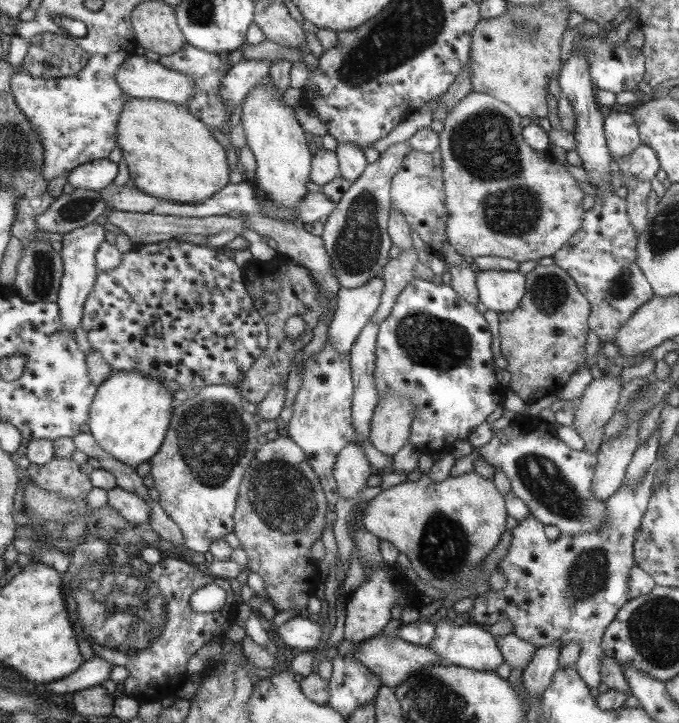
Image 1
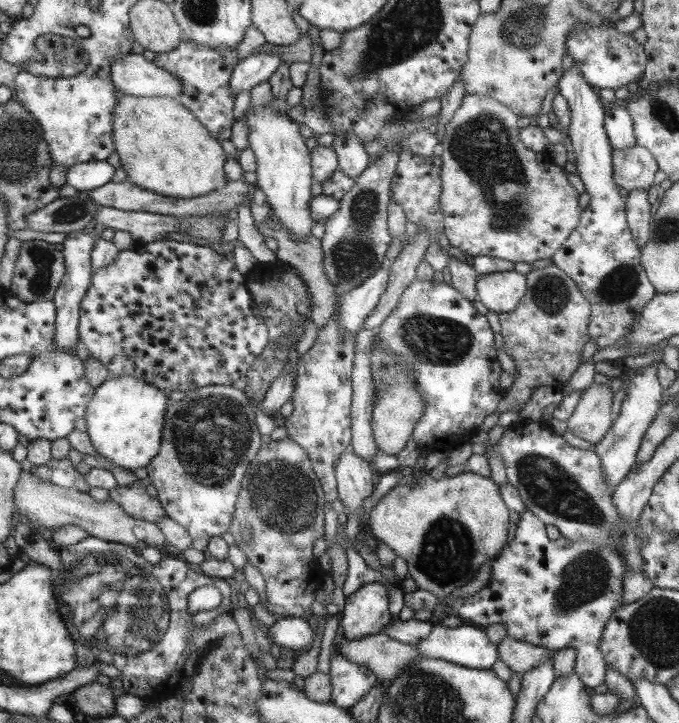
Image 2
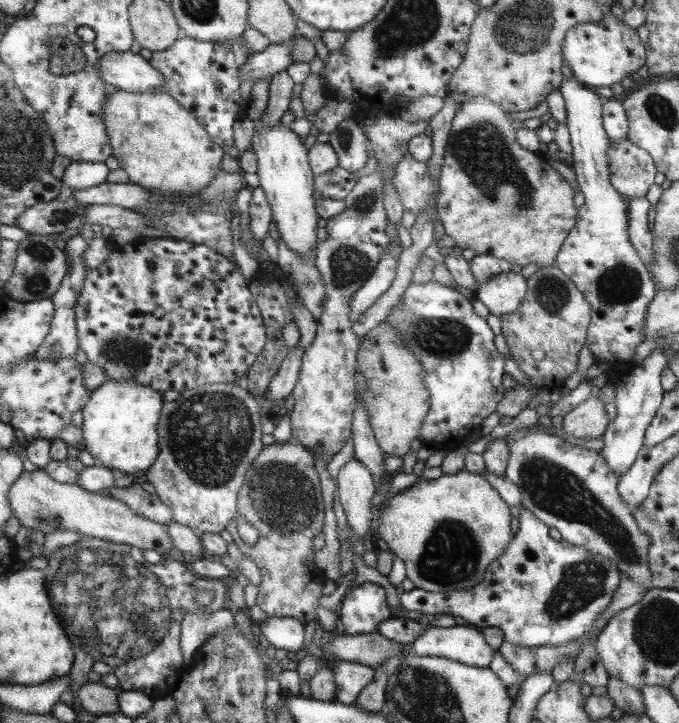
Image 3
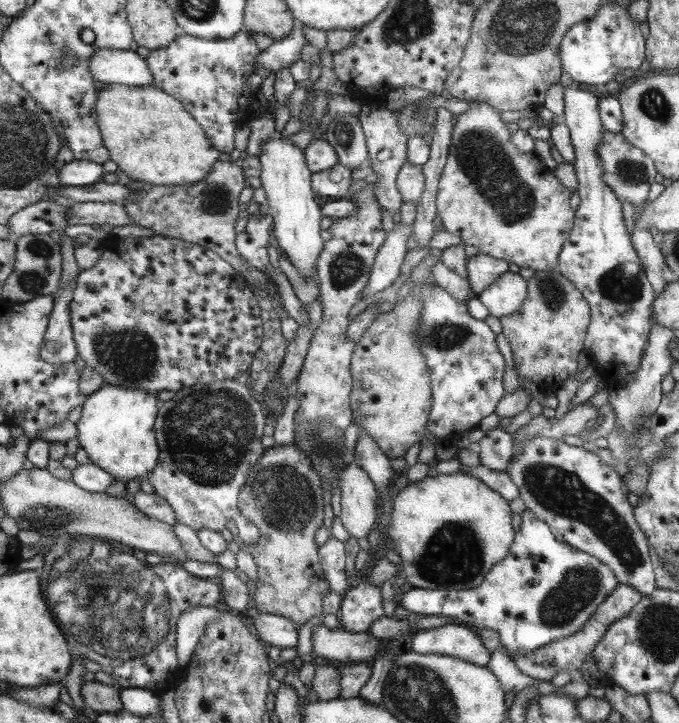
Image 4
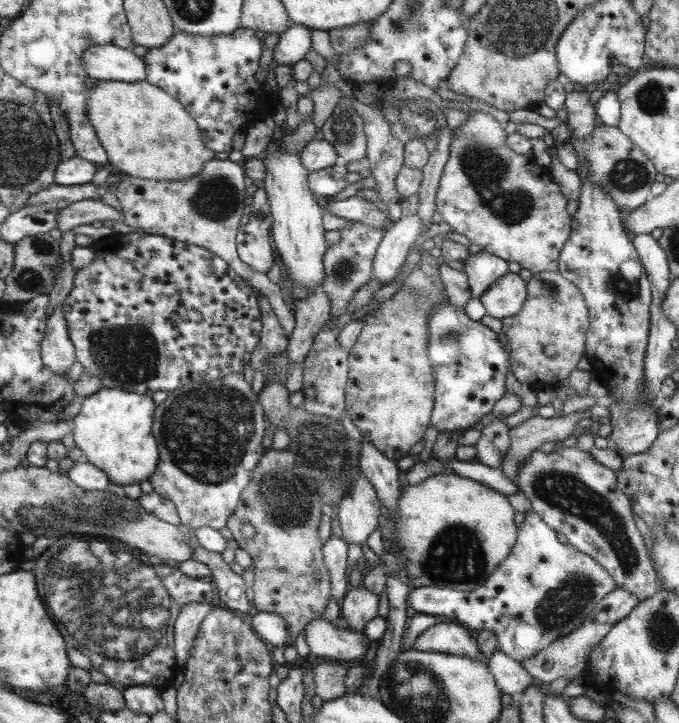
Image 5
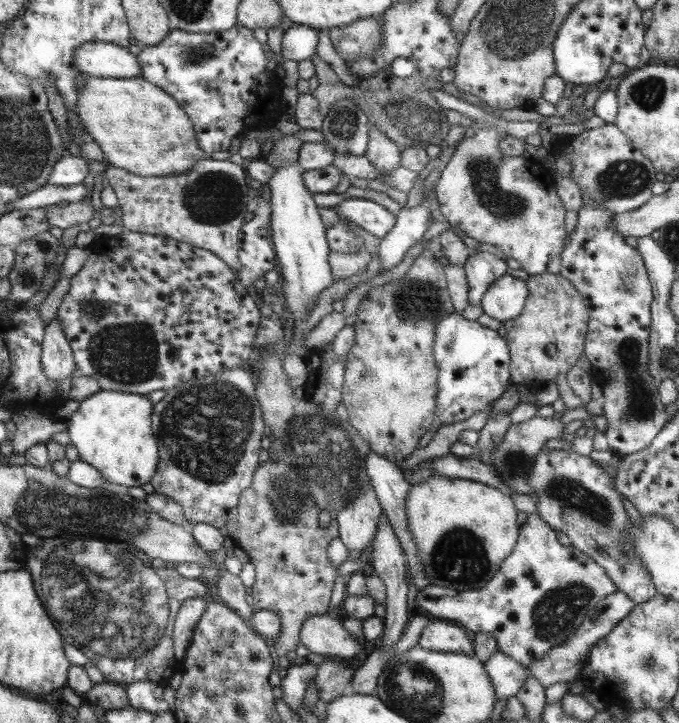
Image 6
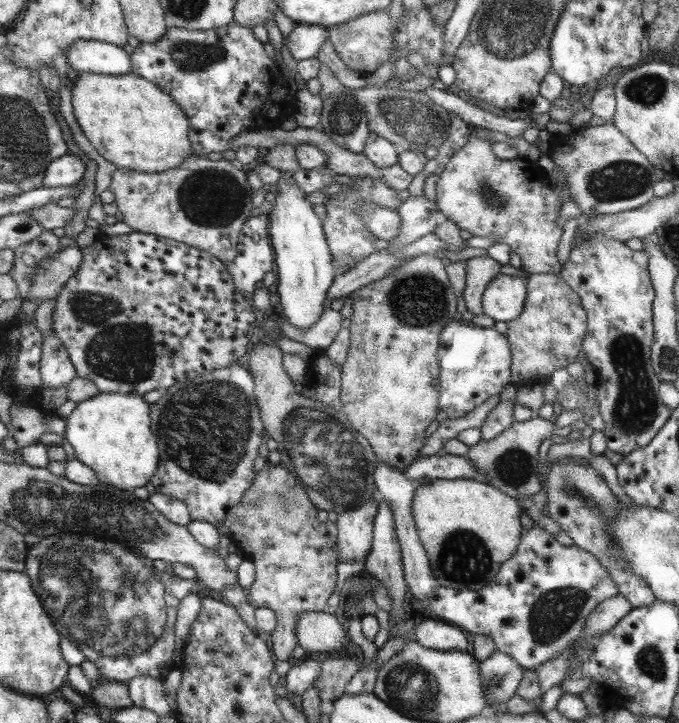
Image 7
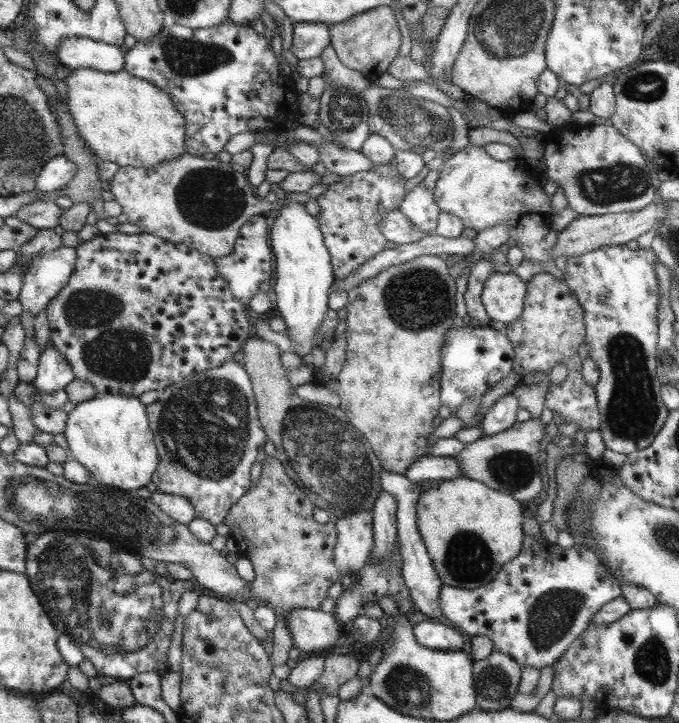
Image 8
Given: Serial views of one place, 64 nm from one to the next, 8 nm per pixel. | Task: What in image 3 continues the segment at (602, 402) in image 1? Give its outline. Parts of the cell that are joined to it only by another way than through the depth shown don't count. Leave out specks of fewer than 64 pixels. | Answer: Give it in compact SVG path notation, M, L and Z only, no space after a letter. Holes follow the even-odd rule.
M595 390L585 402L580 402L573 410L562 416L561 428L564 436L579 439L589 436L599 439L609 424L603 406Z

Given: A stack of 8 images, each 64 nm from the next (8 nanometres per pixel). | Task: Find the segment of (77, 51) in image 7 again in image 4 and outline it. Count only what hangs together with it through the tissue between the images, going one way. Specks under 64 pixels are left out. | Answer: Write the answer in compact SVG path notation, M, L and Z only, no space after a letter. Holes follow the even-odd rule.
M100 48L88 60L94 79L106 84L145 86L152 84L152 76L144 58L135 51Z

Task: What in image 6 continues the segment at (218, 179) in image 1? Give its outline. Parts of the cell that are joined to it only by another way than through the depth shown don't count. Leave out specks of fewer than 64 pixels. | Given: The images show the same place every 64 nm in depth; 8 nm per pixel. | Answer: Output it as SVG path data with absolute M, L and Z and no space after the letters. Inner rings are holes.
M87 75L77 105L78 122L99 145L110 166L137 176L169 176L192 170L193 163L204 158L188 114L164 89L140 76Z

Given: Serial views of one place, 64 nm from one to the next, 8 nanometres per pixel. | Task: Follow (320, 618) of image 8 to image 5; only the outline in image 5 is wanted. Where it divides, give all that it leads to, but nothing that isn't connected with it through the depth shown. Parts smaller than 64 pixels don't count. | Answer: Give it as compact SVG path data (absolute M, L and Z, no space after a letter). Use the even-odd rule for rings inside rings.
M315 619L302 631L309 652L335 660L353 660L367 652L368 637L363 631L338 629L331 621Z

